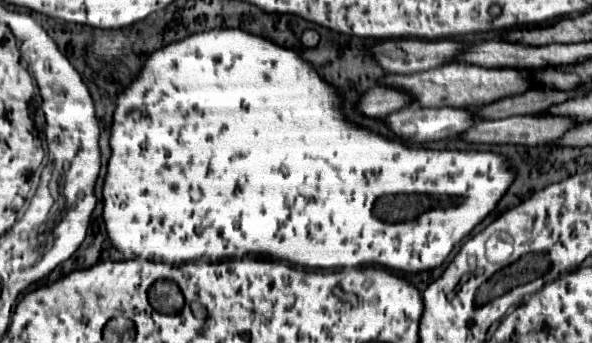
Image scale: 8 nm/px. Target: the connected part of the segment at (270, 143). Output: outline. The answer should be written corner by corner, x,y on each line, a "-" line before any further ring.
216,28
216,30
210,30
210,32
200,32
200,34
194,34
186,40
180,40
180,42
174,42
174,44
168,44
164,48
160,48
158,52
154,52
144,68
142,68
142,74
128,86
128,90
124,94
118,96
118,104
116,104
116,112
114,112
114,126
112,126
112,138
110,138
110,146
112,146
112,156
110,156
110,164
108,164
108,174
106,174
106,184
104,184
104,222
106,222
106,230
108,230
108,238
110,242
124,254
132,256
132,258
148,258
148,260
172,260
174,264
180,264
180,262
190,262
190,260
204,260
208,258
210,262
216,262
216,260
224,260
224,258
236,258
236,256
246,256
250,252
258,252
258,254
268,254
268,256
274,256
274,258
280,258
288,264
296,264
296,266
304,266
304,268
322,268
326,270
328,266
336,266
336,268
346,268
346,266
366,266
366,264
380,264
380,266
386,266
386,268
394,268
394,270
402,270
402,272
420,272
420,270
430,270
430,268
436,268
440,266
448,254
452,252
452,248
462,240
466,238
472,228
482,222
498,204
498,200
506,194
506,190
510,188
512,180
514,180
514,170
508,168
506,164
506,158
500,156
500,154
494,154
494,152
484,152
484,154
478,154
478,152
460,152
460,150
428,150
428,148
414,148
414,146
408,146
404,142
392,142
392,140
386,140
382,138
380,134
372,132
372,130
366,130
366,128
360,128
352,122
348,122
342,112
342,98
338,96
338,92
334,90
334,86
330,86
328,82
324,82
318,72
314,70
312,64
304,62
298,52
294,50
286,50
281,46
272,44
270,40
264,40
260,36
254,36
254,34
248,34
244,30
238,30
238,28

